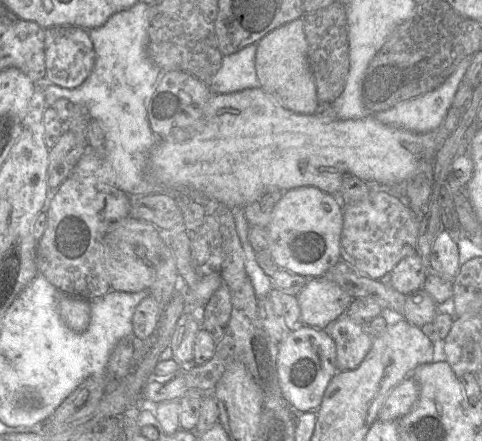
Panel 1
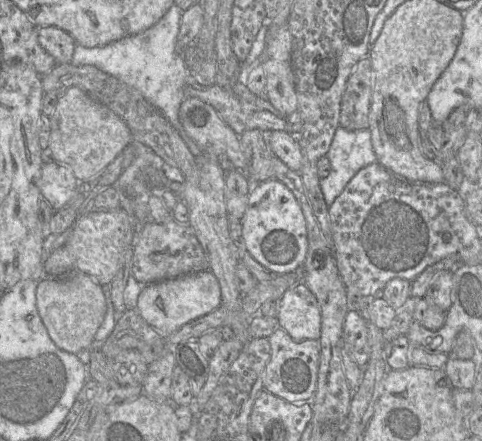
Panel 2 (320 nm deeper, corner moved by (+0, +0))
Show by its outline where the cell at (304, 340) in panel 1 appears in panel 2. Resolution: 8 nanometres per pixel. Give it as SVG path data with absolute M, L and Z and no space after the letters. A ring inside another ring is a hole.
M278 327L268 340L271 356L263 374L263 390L290 403L311 402L317 386L319 339L296 341Z

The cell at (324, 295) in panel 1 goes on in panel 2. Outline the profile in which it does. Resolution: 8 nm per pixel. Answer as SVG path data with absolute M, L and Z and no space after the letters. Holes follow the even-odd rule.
M299 282L278 300L278 326L294 340L318 340L321 333L321 313L314 294Z

